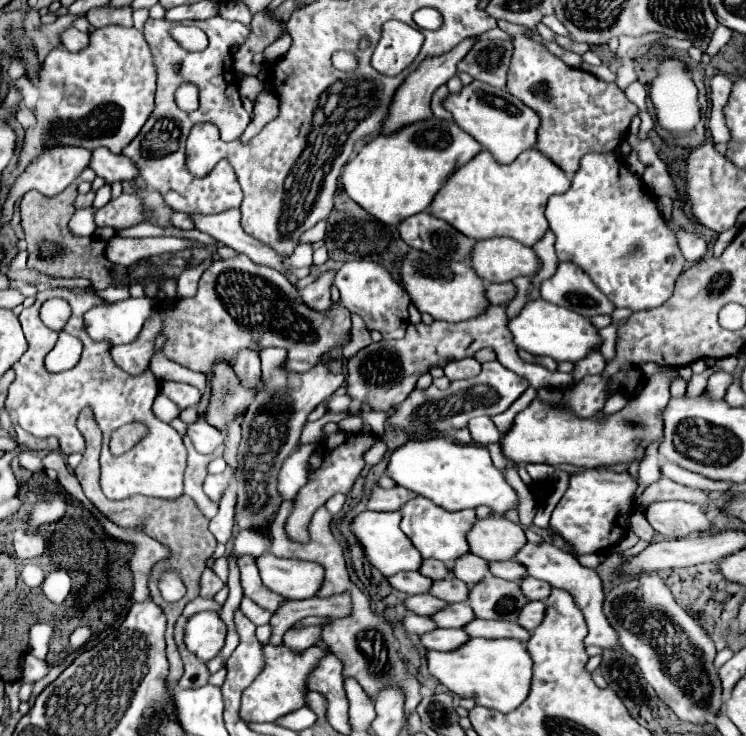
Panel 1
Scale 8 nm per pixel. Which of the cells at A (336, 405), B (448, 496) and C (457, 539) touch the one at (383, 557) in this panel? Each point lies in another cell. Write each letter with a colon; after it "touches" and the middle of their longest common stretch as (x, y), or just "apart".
A: apart
B: apart
C: touches (408, 537)

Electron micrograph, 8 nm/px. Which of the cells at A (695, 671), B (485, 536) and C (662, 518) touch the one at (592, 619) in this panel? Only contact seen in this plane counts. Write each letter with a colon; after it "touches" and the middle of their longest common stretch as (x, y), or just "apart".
A: touches (609, 623)
B: touches (518, 549)
C: apart

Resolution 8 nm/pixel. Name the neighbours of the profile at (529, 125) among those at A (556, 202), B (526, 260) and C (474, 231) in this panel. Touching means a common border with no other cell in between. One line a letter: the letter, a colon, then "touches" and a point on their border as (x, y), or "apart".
A: apart
B: apart
C: touches (505, 163)

